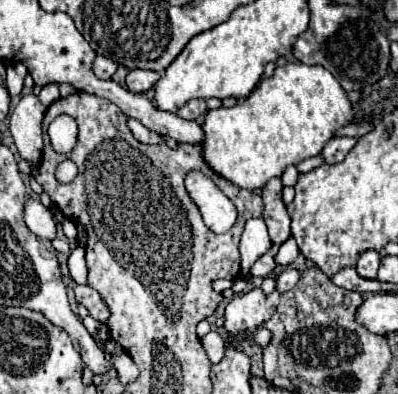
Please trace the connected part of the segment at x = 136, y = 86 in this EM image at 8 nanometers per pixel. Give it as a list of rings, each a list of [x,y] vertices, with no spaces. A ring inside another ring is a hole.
[[[133,69],[127,75],[127,89],[133,93],[147,93],[159,81],[159,73],[147,69]]]

